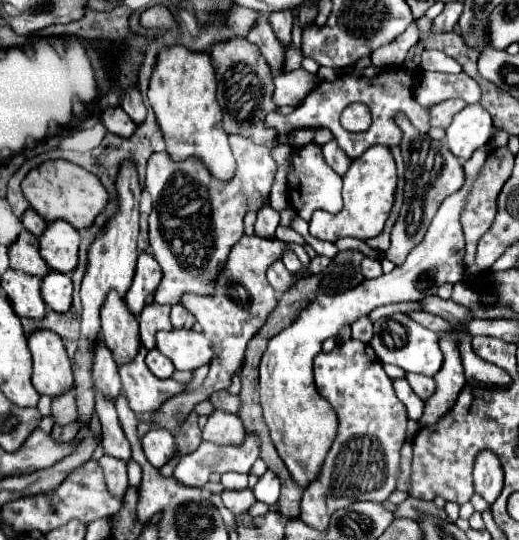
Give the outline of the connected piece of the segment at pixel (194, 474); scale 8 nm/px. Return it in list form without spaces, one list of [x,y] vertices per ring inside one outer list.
[[[245,433],[239,445],[217,445],[203,441],[197,451],[183,455],[181,463],[175,467],[173,477],[183,485],[203,487],[211,473],[249,473],[251,465],[259,457],[261,443],[253,433]]]

